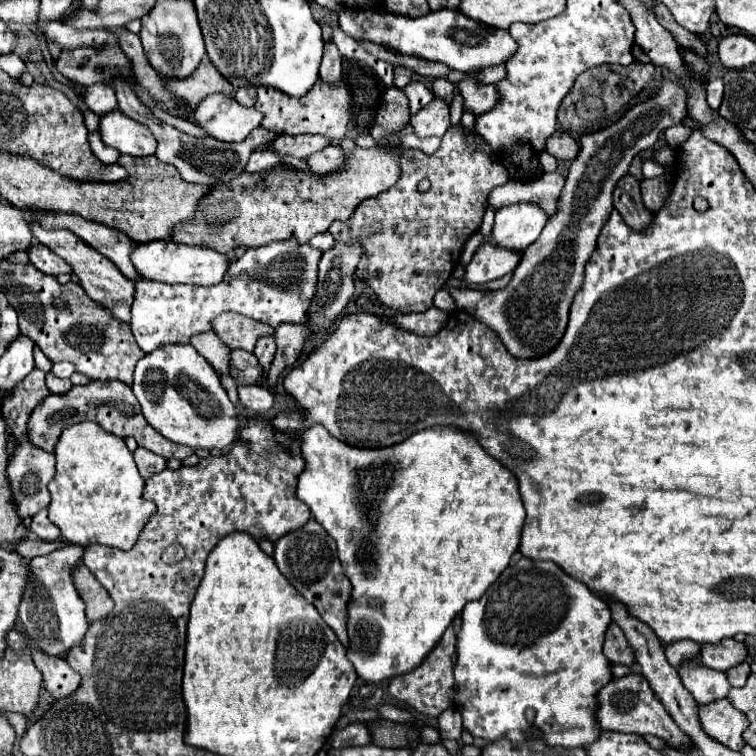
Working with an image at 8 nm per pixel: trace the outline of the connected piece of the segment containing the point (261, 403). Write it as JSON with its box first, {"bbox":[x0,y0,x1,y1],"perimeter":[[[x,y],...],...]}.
{"bbox":[239,385,273,413],"perimeter":[[[239,385],[239,401],[255,411],[255,413],[261,413],[261,411],[271,411],[273,407],[273,393],[267,391],[265,385]]]}

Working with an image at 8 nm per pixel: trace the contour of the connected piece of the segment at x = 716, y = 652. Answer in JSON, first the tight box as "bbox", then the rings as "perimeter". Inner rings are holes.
{"bbox":[701,639,747,671],"perimeter":[[[723,639],[719,645],[703,645],[701,663],[715,671],[729,671],[731,667],[747,661],[747,647],[735,639]]]}

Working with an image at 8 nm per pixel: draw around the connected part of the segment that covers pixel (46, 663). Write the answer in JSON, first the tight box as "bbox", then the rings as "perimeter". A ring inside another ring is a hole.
{"bbox":[31,643,81,701],"perimeter":[[[31,643],[31,649],[33,649],[33,661],[35,661],[37,669],[43,673],[45,689],[53,695],[55,701],[69,697],[75,693],[75,689],[79,689],[81,675],[77,671],[73,671],[65,659],[47,657],[47,655],[39,653],[39,649],[35,649],[33,643]]]}

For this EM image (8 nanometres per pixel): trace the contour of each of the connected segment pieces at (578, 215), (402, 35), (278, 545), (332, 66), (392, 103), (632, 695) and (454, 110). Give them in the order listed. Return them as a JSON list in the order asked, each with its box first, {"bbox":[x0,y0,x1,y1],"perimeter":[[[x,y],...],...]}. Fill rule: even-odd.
[{"bbox":[445,81,687,359],"perimeter":[[[669,81],[661,87],[661,91],[657,93],[655,99],[649,99],[645,103],[635,105],[631,111],[625,113],[625,117],[621,121],[613,123],[611,127],[607,127],[603,131],[583,135],[581,137],[581,151],[579,151],[577,159],[571,163],[567,183],[565,183],[565,189],[563,189],[563,195],[559,201],[559,213],[547,221],[539,239],[523,251],[523,257],[521,257],[517,269],[513,271],[509,285],[503,289],[497,289],[497,291],[449,289],[449,287],[445,287],[453,295],[453,299],[457,301],[459,309],[469,311],[481,323],[491,327],[499,335],[499,339],[503,341],[503,345],[507,347],[507,351],[513,357],[537,359],[537,357],[549,355],[565,335],[571,303],[573,303],[575,295],[581,291],[583,281],[585,281],[585,263],[591,257],[591,253],[595,251],[597,235],[599,235],[601,227],[605,225],[609,213],[613,211],[613,199],[611,197],[613,197],[613,189],[615,189],[617,181],[629,171],[629,165],[639,151],[653,147],[659,133],[663,133],[663,129],[667,129],[667,127],[679,125],[685,119],[685,115],[687,113],[685,113],[683,83]]]},{"bbox":[339,9,517,73],"perimeter":[[[345,9],[339,15],[339,27],[355,39],[369,39],[379,45],[391,47],[393,51],[403,55],[415,55],[429,61],[439,61],[445,63],[449,69],[457,69],[463,73],[505,65],[517,53],[517,43],[507,29],[491,29],[489,25],[465,17],[457,9],[439,9],[415,19],[393,15],[389,11],[355,13]],[[377,17],[383,17],[383,21],[379,21]]]},{"bbox":[273,519,351,647],"perimeter":[[[309,519],[301,529],[291,531],[283,535],[281,539],[275,541],[275,553],[273,559],[279,567],[279,571],[289,579],[289,583],[309,601],[317,607],[321,613],[323,621],[335,631],[339,641],[347,647],[349,637],[347,637],[347,603],[351,597],[351,583],[347,577],[341,573],[341,563],[337,559],[337,545],[329,537],[329,533],[315,521]]]},{"bbox":[321,43,341,85],"perimeter":[[[325,43],[323,63],[321,63],[321,79],[329,85],[335,85],[341,79],[341,55],[333,43]]]},{"bbox":[371,87,409,141],"perimeter":[[[389,87],[387,93],[385,93],[385,103],[377,111],[375,125],[371,129],[371,137],[375,141],[381,141],[385,137],[397,135],[397,133],[401,133],[405,129],[407,123],[409,123],[407,97],[405,97],[405,93],[401,89]]]},{"bbox":[595,673,693,747],"perimeter":[[[629,673],[621,679],[613,679],[597,693],[597,709],[595,709],[595,721],[601,729],[607,731],[621,731],[621,733],[637,733],[637,735],[657,735],[661,739],[667,739],[673,747],[689,745],[693,747],[691,739],[681,733],[681,729],[671,721],[671,715],[663,709],[661,701],[655,697],[651,687],[647,685],[647,679],[637,673]]]},{"bbox":[451,89,463,125],"perimeter":[[[455,89],[455,99],[451,103],[451,125],[459,125],[461,123],[461,115],[463,115],[463,99]]]}]

